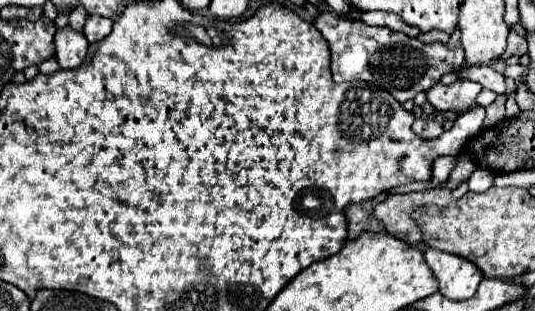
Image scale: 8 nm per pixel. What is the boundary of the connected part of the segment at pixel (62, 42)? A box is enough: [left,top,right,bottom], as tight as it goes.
[55,26,87,68]

